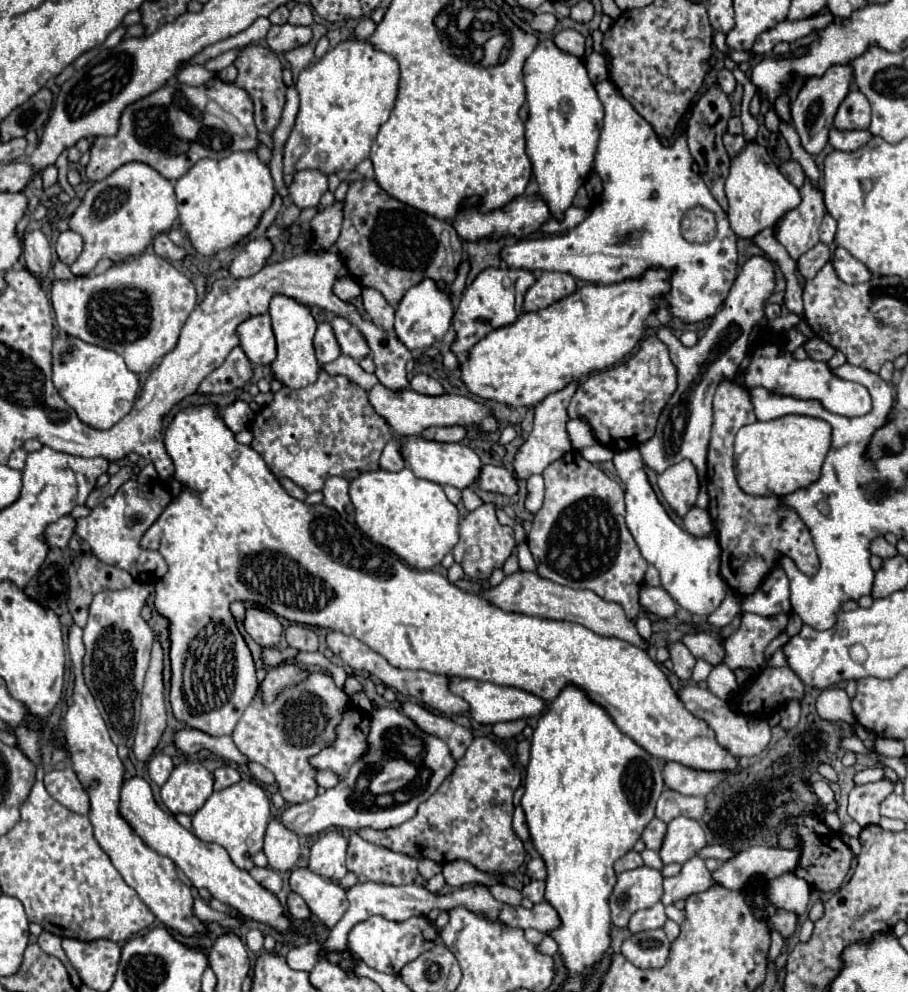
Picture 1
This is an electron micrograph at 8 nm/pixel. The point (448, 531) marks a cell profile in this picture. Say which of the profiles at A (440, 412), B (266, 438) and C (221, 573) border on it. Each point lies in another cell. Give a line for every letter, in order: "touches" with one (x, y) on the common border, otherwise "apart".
A: apart
B: touches (363, 473)
C: touches (390, 550)

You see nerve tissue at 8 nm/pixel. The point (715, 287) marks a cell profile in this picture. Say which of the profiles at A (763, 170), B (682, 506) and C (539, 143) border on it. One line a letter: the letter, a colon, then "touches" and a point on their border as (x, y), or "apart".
A: touches (730, 227)
B: apart
C: touches (602, 124)

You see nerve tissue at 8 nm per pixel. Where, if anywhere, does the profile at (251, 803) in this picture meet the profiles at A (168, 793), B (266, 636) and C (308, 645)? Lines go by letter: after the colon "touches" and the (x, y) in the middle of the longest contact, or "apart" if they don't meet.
A: touches (203, 804)
B: apart
C: apart

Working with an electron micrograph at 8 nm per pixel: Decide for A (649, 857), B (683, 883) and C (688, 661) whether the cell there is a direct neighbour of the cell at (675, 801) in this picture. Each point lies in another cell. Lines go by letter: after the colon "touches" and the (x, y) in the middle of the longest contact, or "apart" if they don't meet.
A: apart
B: apart
C: apart

